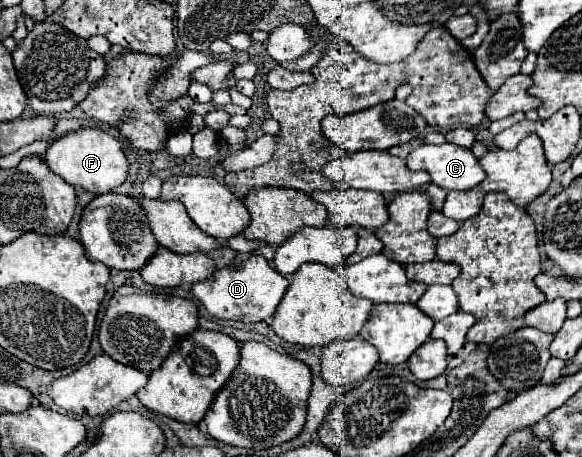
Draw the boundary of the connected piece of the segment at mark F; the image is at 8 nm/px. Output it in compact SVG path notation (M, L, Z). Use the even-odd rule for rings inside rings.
M80 128L62 138L56 138L48 146L44 160L48 168L54 174L62 176L68 184L80 186L92 194L104 194L114 190L126 180L126 174L128 174L128 162L120 142L100 128Z

